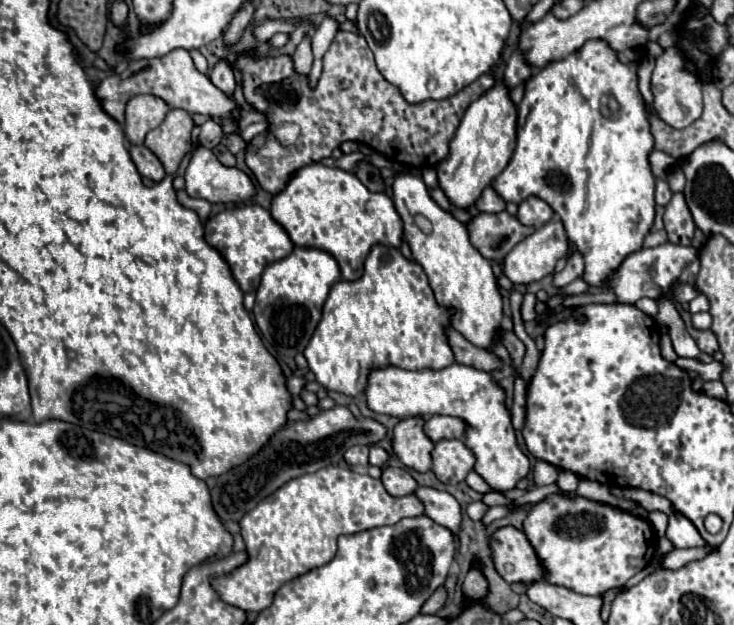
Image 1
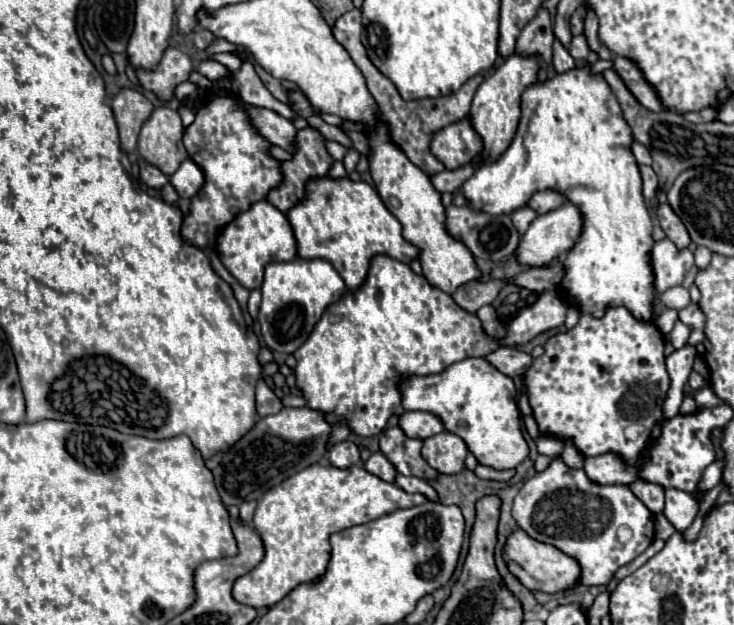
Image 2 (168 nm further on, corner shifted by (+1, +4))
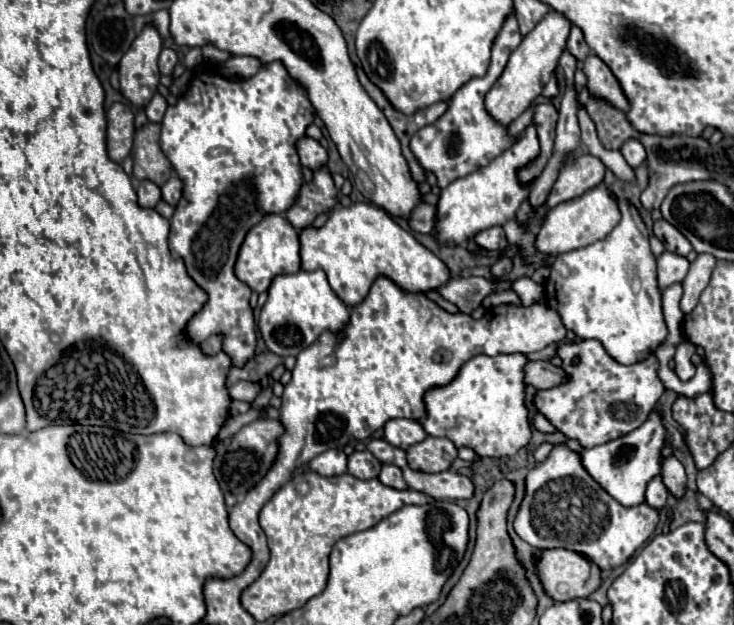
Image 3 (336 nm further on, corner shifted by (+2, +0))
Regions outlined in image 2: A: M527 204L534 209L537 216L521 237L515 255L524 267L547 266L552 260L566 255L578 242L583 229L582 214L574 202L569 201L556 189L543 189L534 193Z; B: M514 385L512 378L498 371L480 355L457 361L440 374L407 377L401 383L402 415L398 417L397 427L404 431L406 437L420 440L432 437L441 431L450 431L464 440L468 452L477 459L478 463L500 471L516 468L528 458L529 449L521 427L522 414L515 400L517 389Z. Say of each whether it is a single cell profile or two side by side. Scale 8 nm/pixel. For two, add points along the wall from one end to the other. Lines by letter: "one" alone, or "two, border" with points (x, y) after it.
A: two, border (568, 200), (556, 208), (537, 215)
B: two, border (402, 411), (426, 410), (431, 412), (441, 422), (445, 430)

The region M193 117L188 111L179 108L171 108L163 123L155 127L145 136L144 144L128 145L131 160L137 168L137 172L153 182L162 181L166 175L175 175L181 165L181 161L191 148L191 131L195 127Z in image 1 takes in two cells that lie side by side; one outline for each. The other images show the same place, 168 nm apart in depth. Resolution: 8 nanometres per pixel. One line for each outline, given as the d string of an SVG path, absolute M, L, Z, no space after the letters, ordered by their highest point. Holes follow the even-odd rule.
M171 108L163 123L145 136L145 146L161 161L166 175L175 175L184 155L192 149L191 131L195 125L188 111Z
M145 144L142 145L128 145L129 154L131 154L131 160L137 168L137 172L145 178L153 180L153 182L162 181L165 178L166 173L164 167L159 161L155 153L148 149Z

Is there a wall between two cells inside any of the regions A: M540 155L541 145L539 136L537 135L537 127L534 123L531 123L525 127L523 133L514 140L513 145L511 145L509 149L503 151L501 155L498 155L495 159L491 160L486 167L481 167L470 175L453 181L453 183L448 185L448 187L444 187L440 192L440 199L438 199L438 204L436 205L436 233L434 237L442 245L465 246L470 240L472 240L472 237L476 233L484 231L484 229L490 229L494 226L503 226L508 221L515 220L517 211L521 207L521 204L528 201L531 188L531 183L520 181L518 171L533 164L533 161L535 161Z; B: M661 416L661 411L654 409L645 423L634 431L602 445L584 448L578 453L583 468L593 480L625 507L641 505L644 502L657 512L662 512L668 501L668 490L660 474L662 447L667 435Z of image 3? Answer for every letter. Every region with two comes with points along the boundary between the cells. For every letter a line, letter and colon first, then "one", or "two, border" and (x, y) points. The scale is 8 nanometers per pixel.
A: one
B: two, border (659, 474), (646, 485), (644, 501)

